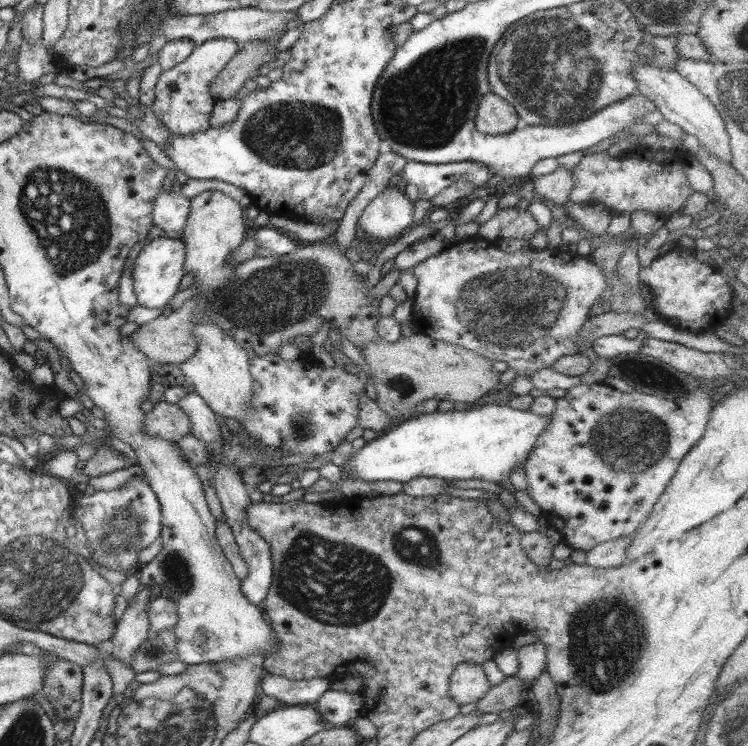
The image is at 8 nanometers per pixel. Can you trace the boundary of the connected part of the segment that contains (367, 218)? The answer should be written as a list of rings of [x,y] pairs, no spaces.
[[[401,184],[388,185],[361,212],[358,219],[359,228],[371,238],[385,240],[395,237],[405,228],[412,226],[412,204],[406,198]]]

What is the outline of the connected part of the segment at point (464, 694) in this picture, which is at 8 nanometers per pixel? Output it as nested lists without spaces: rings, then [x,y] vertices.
[[[461,662],[450,674],[448,694],[453,702],[461,706],[479,701],[490,688],[482,664]]]

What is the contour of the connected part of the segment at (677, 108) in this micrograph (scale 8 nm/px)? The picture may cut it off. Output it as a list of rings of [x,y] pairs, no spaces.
[[[645,62],[631,67],[631,74],[637,86],[636,93],[653,102],[667,122],[676,124],[683,132],[695,136],[709,153],[717,155],[723,163],[731,164],[729,134],[725,130],[722,118],[711,101],[701,94],[697,87],[690,85],[674,69],[661,69]]]

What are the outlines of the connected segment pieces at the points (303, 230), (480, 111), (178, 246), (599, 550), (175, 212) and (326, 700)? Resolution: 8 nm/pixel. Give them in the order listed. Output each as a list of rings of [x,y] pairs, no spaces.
[[[269,215],[268,222],[268,226],[271,228],[280,230],[284,234],[294,235],[296,244],[299,242],[304,242],[305,244],[318,242],[332,235],[338,228],[338,225],[339,220],[335,220],[333,224],[321,226],[303,222],[296,223],[279,215]]]
[[[489,92],[479,99],[474,123],[480,133],[496,135],[516,130],[517,119],[517,113],[511,104]]]
[[[155,235],[147,242],[137,254],[130,270],[132,291],[137,297],[136,304],[145,308],[166,308],[168,300],[178,292],[177,286],[185,274],[184,260],[184,245],[180,238],[175,240],[172,236],[160,238]]]
[[[632,534],[621,536],[612,541],[596,544],[585,555],[585,564],[593,568],[615,568],[621,566],[625,561],[625,549],[629,547]]]
[[[159,191],[152,201],[152,227],[160,228],[169,235],[179,234],[183,229],[190,203],[181,194]]]
[[[328,689],[312,706],[328,727],[347,726],[359,716],[362,696]]]

